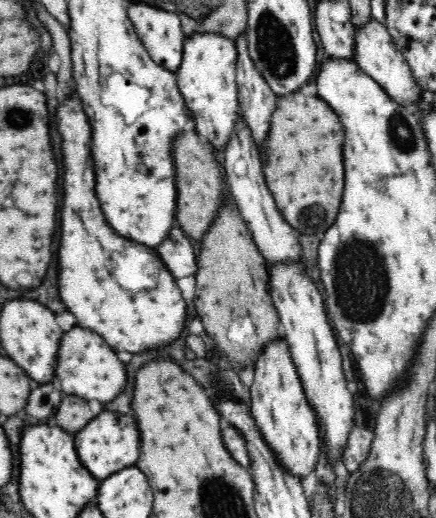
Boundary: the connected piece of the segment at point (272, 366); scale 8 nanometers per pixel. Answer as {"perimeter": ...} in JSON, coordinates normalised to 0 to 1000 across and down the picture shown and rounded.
{"perimeter":[[[635,654],[626,662],[617,662],[608,670],[608,678],[594,685],[583,708],[583,734],[573,747],[573,799],[585,815],[592,834],[599,838],[608,859],[628,875],[628,886],[644,905],[656,905],[667,921],[693,931],[702,921],[709,921],[732,892],[732,878],[736,878],[734,840],[729,834],[729,820],[725,805],[716,790],[704,778],[690,737],[686,736],[677,707],[663,689],[656,662],[651,654]]]}

